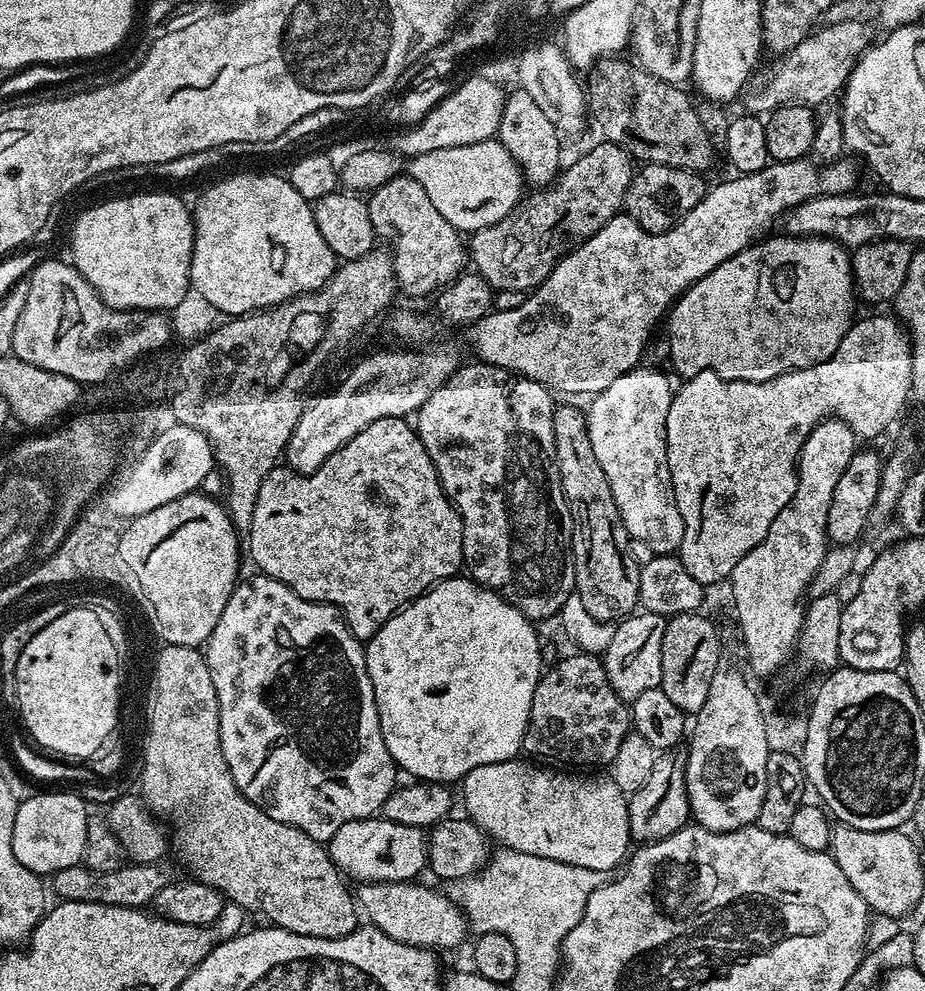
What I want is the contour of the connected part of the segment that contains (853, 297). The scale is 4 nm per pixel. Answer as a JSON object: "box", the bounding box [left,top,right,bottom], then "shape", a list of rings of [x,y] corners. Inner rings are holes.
{"box":[666,236,858,382],"shape":[[[780,236],[770,240],[761,239],[743,248],[738,254],[726,258],[706,278],[694,282],[672,305],[666,316],[668,324],[668,356],[672,359],[672,368],[680,375],[680,378],[687,378],[699,372],[713,372],[727,380],[741,380],[742,382],[766,382],[770,378],[778,378],[787,372],[793,372],[799,368],[809,368],[818,362],[826,362],[838,350],[846,330],[854,322],[852,316],[852,303],[857,303],[858,296],[854,291],[852,279],[852,262],[849,249],[835,240],[826,240],[822,236]]]}

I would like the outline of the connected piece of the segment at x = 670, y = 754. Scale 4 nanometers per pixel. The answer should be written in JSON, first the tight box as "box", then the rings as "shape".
{"box":[628,746,690,841],"shape":[[[677,746],[663,749],[656,757],[654,770],[650,770],[650,778],[646,778],[645,784],[628,796],[628,817],[633,841],[661,840],[689,823],[690,813],[686,794],[687,761],[687,747]]]}

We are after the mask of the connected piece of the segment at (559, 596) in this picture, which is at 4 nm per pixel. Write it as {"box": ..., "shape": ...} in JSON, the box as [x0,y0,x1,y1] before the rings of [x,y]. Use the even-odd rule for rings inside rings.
{"box":[414,362,576,622],"shape":[[[475,362],[476,364],[465,363],[456,369],[456,373],[426,402],[421,406],[420,411],[415,413],[414,427],[420,436],[420,441],[426,446],[430,458],[436,467],[436,473],[440,479],[442,490],[448,496],[449,502],[456,507],[462,518],[462,550],[464,551],[463,567],[468,568],[467,575],[483,588],[491,588],[499,592],[505,600],[519,610],[524,616],[533,622],[541,622],[547,616],[555,617],[560,607],[566,602],[566,598],[573,595],[576,587],[576,571],[572,561],[572,511],[568,509],[568,503],[562,490],[562,482],[556,465],[556,447],[554,446],[554,426],[552,425],[552,404],[553,393],[545,388],[543,384],[533,380],[525,380],[504,368],[493,364]]]}

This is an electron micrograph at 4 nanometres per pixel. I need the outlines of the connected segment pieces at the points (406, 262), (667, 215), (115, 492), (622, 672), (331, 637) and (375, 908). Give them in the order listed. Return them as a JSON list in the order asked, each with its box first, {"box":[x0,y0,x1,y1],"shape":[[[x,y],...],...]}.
[{"box":[366,174,465,297],"shape":[[[401,174],[372,189],[366,203],[377,237],[389,244],[396,283],[403,295],[431,297],[465,271],[465,237],[438,214],[430,194],[412,176]]]},{"box":[623,164,706,232],"shape":[[[644,164],[635,169],[624,195],[623,211],[647,232],[665,232],[676,225],[683,216],[690,214],[690,210],[694,210],[698,202],[702,202],[706,191],[704,179],[703,175],[678,170],[674,166]]]},{"box":[94,423,214,522],"shape":[[[176,423],[119,473],[121,476],[117,478],[116,484],[114,480],[99,493],[94,504],[95,519],[100,522],[131,522],[137,516],[150,514],[150,510],[158,510],[158,506],[166,506],[166,502],[174,502],[174,498],[182,498],[197,491],[201,487],[200,483],[211,474],[212,468],[214,472],[212,444],[206,434]]]},{"box":[602,610,665,701],"shape":[[[640,610],[624,617],[613,627],[610,646],[606,646],[602,661],[610,686],[623,701],[634,701],[638,698],[638,694],[642,694],[642,690],[654,690],[660,687],[662,636],[665,623],[665,617]]]},{"box":[203,574,398,842],"shape":[[[256,574],[253,580],[241,579],[237,583],[226,602],[226,610],[222,610],[222,618],[218,618],[218,626],[214,626],[203,649],[220,703],[220,745],[238,790],[242,790],[242,794],[246,794],[250,802],[259,804],[261,810],[270,814],[270,818],[286,822],[321,842],[331,840],[342,826],[346,826],[346,822],[375,817],[383,809],[386,798],[390,798],[392,791],[398,787],[398,769],[382,738],[382,726],[374,702],[374,686],[366,670],[364,650],[365,645],[348,629],[348,621],[339,608],[302,598],[294,594],[294,590],[290,590],[290,586],[286,586],[281,580],[263,574]]]},{"box":[358,882,470,950],"shape":[[[374,882],[361,883],[358,904],[368,911],[371,927],[382,930],[390,938],[415,948],[441,950],[456,948],[467,936],[470,936],[470,925],[464,911],[443,891],[427,888],[421,882]]]}]

